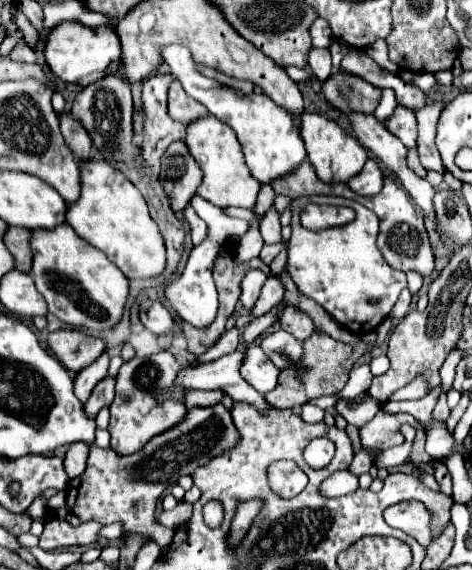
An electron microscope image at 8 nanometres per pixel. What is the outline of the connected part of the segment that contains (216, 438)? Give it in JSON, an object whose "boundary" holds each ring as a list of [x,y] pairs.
{"boundary":[[[217,403],[205,409],[191,409],[179,427],[157,435],[147,443],[147,447],[143,447],[143,451],[137,451],[135,455],[119,457],[111,449],[93,445],[89,451],[87,469],[67,485],[67,509],[59,509],[55,513],[59,519],[65,519],[69,513],[73,513],[81,521],[97,521],[101,525],[121,523],[123,533],[153,537],[165,549],[173,541],[175,531],[155,521],[155,507],[159,497],[165,493],[165,489],[175,485],[181,475],[189,475],[195,471],[195,467],[211,461],[215,455],[227,451],[227,447],[233,447],[237,441],[239,433],[231,413],[221,403]]]}

